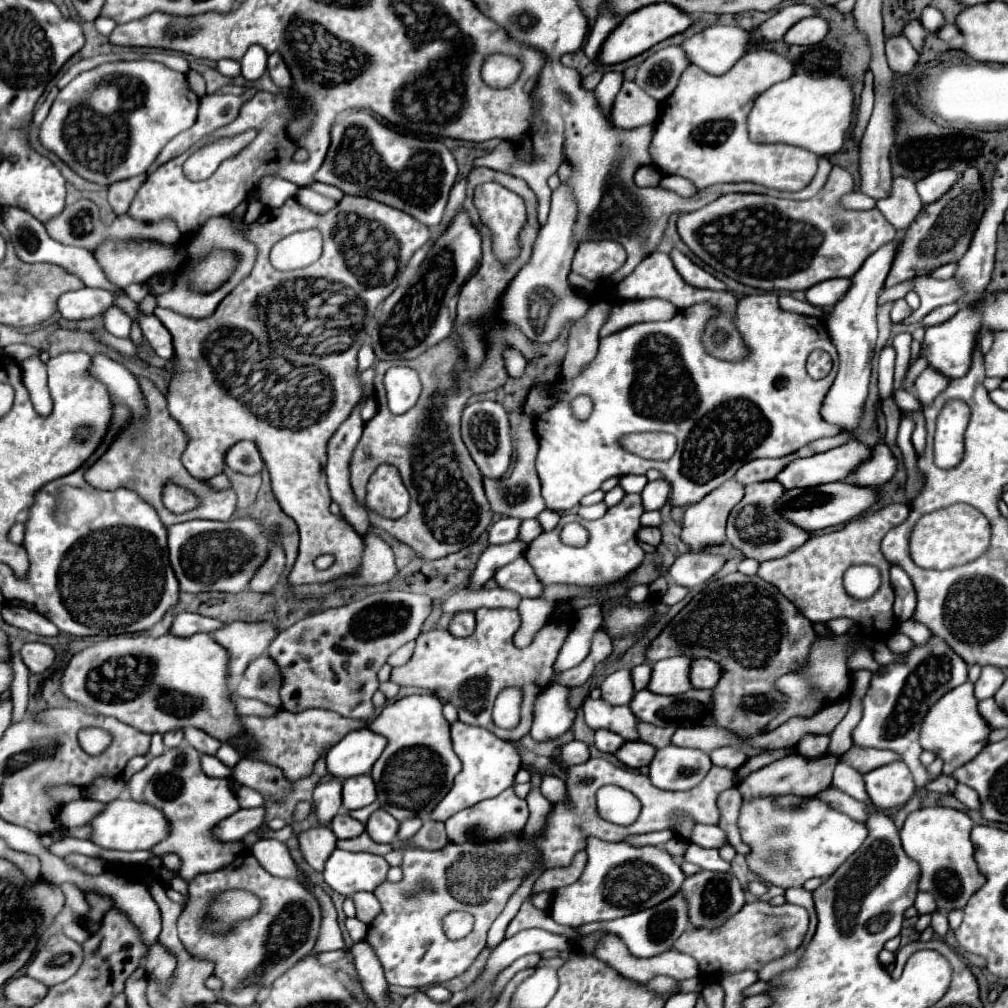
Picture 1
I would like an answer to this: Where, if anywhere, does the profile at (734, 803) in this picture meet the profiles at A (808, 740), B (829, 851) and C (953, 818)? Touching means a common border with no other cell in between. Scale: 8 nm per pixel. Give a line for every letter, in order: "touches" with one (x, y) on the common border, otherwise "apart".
A: apart
B: touches (740, 832)
C: apart

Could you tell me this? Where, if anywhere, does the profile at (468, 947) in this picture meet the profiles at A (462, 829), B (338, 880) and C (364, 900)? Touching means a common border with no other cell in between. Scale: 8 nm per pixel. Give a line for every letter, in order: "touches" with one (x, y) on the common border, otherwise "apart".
A: touches (486, 842)
B: touches (378, 884)
C: touches (379, 904)

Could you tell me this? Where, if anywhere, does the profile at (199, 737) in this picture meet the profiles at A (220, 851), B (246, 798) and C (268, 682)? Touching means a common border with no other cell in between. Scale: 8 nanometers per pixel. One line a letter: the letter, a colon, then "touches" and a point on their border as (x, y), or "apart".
A: touches (193, 747)
B: apart
C: apart

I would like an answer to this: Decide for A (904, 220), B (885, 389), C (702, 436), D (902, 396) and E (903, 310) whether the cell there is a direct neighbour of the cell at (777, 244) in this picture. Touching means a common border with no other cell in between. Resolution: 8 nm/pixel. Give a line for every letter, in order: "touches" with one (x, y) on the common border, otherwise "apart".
A: touches (887, 219)
B: apart
C: touches (767, 291)
D: apart
E: apart

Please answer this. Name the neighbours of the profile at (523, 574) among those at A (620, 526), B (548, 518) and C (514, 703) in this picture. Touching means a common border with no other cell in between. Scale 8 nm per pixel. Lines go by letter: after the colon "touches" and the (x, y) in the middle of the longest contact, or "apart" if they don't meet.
A: touches (534, 570)
B: apart
C: apart

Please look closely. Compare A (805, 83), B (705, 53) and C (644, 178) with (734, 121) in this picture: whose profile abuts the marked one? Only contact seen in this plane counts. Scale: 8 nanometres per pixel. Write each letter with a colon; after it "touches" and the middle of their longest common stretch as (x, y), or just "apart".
A: touches (774, 142)
B: touches (718, 74)
C: touches (657, 169)

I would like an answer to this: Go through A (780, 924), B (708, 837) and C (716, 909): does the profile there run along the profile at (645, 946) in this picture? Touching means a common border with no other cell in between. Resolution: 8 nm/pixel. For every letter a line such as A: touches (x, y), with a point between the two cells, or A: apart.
A: touches (679, 937)
B: apart
C: touches (686, 908)

